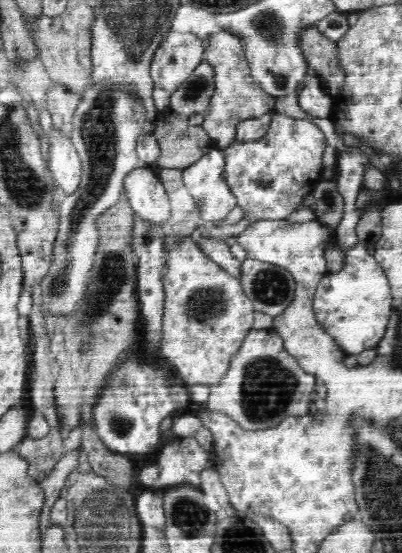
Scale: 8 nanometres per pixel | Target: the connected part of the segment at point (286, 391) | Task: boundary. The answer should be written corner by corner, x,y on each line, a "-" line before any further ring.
274,328
252,329
228,362
228,368
215,386
211,386
206,406
225,411
243,430
259,430
283,422
288,415
305,415
311,406
316,376
302,369
298,360
285,349
281,335

